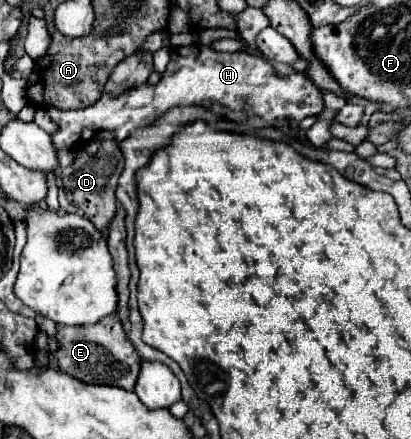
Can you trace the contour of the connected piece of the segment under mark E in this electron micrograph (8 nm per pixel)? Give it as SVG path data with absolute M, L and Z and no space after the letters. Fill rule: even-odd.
M116 314L108 316L106 320L100 320L98 324L88 326L56 326L56 338L58 338L58 368L64 374L74 376L80 382L86 384L100 384L100 386L118 386L124 390L134 390L134 384L138 380L138 368L140 368L140 356L134 348L134 344L128 340L122 322Z

